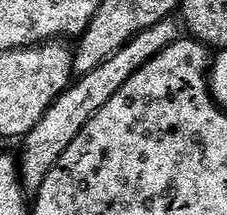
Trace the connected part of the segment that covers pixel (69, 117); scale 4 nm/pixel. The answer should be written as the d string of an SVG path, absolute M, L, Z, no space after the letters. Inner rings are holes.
M173 18L143 30L135 38L131 38L127 46L107 58L103 66L95 66L95 70L91 70L86 76L77 76L68 90L62 92L59 98L55 98L47 114L39 118L35 130L31 130L23 138L22 144L25 145L21 148L21 156L19 155L19 175L21 187L26 193L35 194L39 191L43 182L47 182L47 174L55 170L55 162L63 158L63 150L67 150L67 146L71 146L75 138L79 138L79 130L83 130L83 126L87 126L87 122L91 122L91 118L95 118L95 114L99 114L99 110L103 110L103 106L107 106L107 102L111 102L111 98L115 98L115 94L119 94L119 90L127 86L127 78L147 66L147 62L151 62L155 54L167 50L167 46L175 43L182 32L182 25Z

